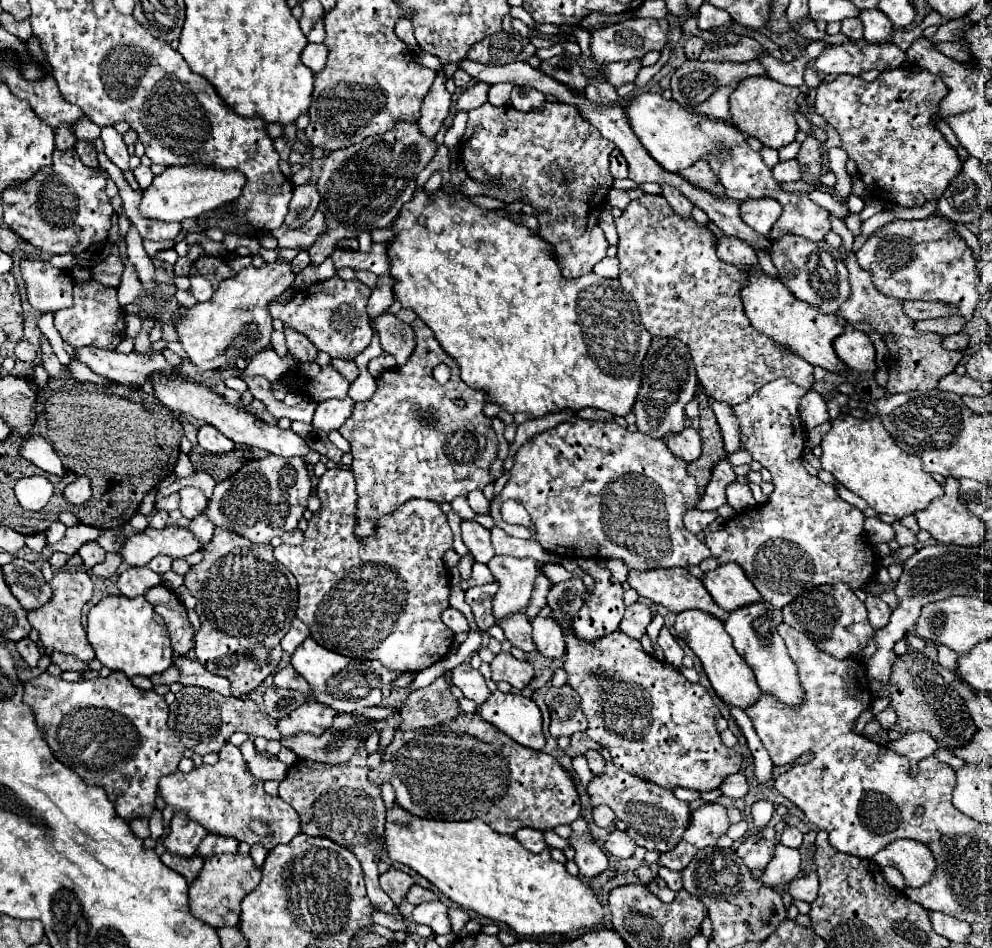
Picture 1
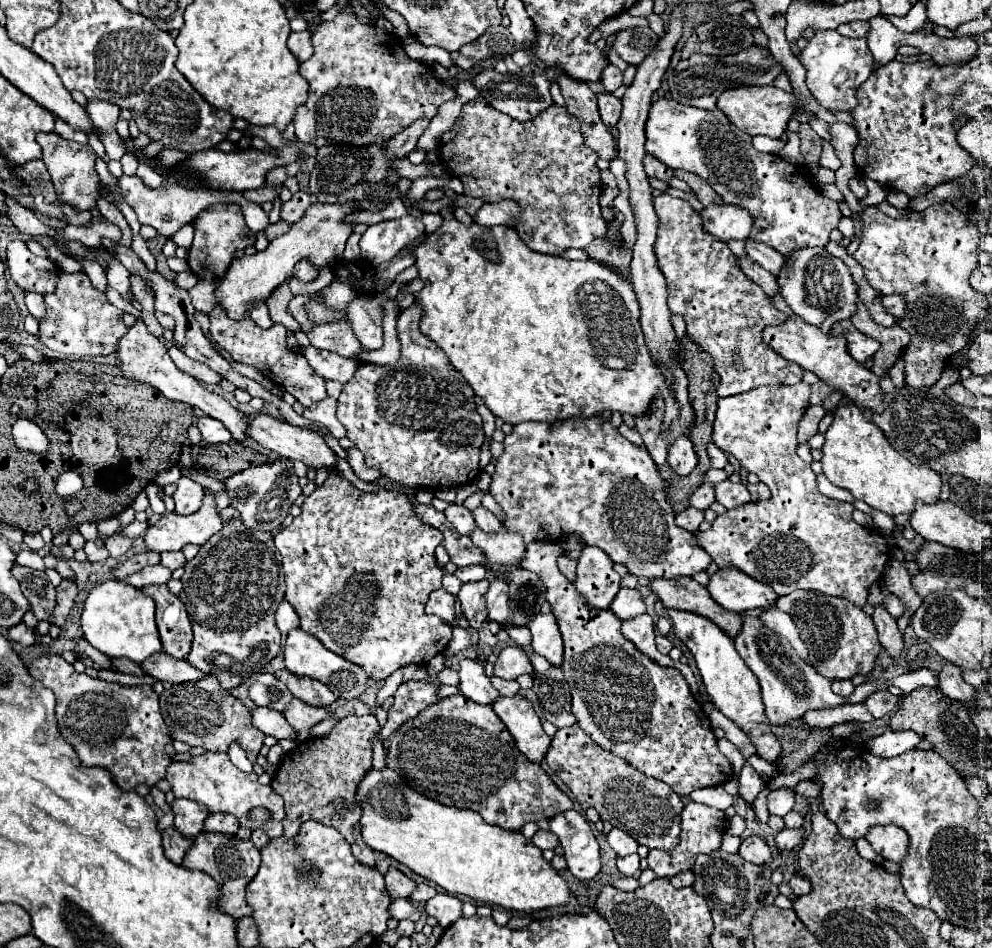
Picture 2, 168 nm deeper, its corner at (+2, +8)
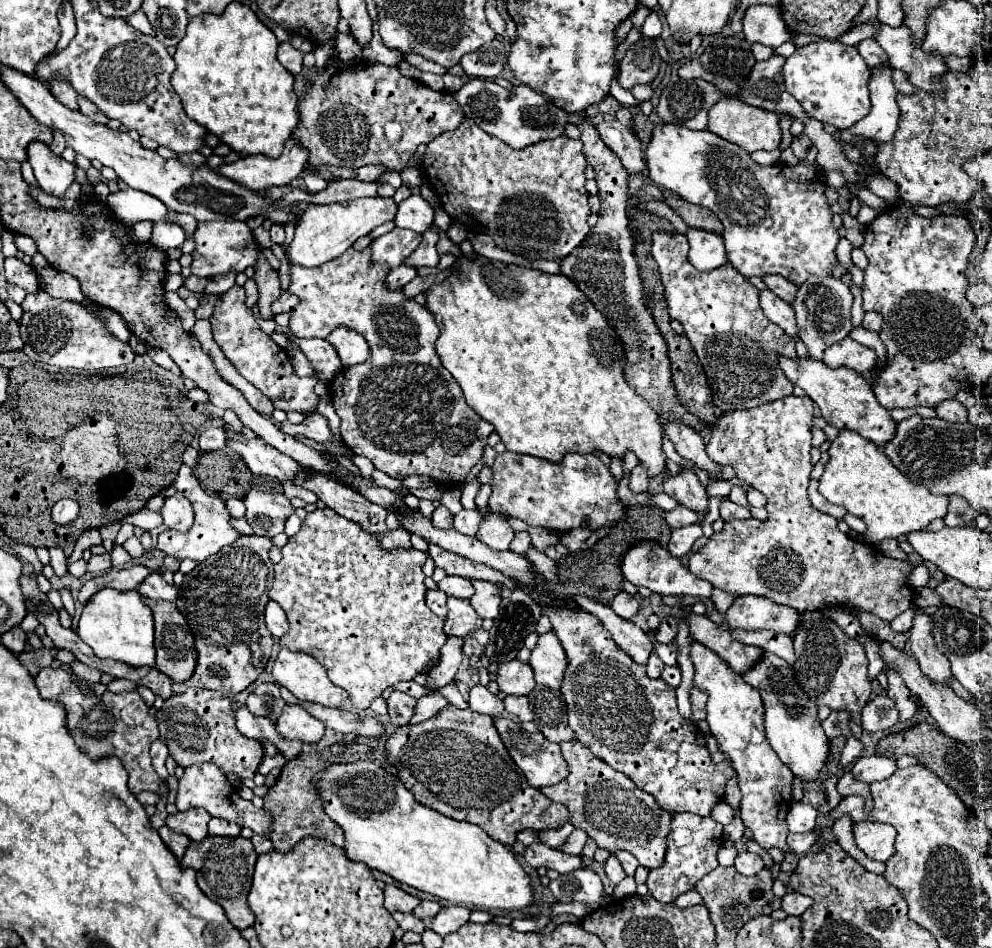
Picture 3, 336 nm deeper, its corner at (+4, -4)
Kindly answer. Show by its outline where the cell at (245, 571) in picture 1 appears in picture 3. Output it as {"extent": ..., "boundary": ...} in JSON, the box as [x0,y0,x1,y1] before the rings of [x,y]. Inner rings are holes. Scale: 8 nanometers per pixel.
{"extent":[174,537,274,695],"boundary":[[[240,537],[232,545],[226,545],[220,553],[208,561],[198,563],[178,591],[176,607],[186,617],[196,637],[198,665],[194,675],[174,691],[182,693],[190,685],[198,689],[212,689],[224,695],[236,695],[244,691],[266,669],[272,651],[272,635],[264,625],[264,609],[272,587],[274,565],[268,557],[272,541],[268,537]]]}

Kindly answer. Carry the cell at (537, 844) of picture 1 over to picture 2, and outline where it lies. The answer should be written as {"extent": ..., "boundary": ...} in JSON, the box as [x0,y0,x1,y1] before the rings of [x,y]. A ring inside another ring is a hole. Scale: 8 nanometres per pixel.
{"extent":[532,831,558,849],"boundary":[[[536,831],[536,835],[532,837],[532,843],[538,847],[538,849],[554,849],[556,845],[558,845],[558,839],[556,839],[556,835],[554,833],[550,833],[550,831]]]}

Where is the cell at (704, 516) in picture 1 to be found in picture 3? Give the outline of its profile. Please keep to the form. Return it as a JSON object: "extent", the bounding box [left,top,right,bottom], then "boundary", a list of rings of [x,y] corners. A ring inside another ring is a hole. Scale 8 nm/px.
{"extent":[668,523,702,557],"boundary":[[[694,523],[694,525],[688,525],[688,527],[680,527],[676,531],[672,531],[672,537],[670,537],[670,543],[668,543],[668,553],[672,553],[672,557],[684,557],[690,553],[694,541],[702,537],[702,527],[700,523]]]}

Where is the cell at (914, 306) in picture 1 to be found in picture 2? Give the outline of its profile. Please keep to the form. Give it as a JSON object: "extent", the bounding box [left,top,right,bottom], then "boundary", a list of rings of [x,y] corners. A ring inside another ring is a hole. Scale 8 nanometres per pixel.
{"extent":[882,295,906,319],"boundary":[[[898,295],[882,297],[882,305],[884,305],[884,307],[886,307],[886,311],[888,311],[888,313],[892,313],[896,319],[902,319],[902,313],[904,313],[904,307],[906,307],[904,297],[898,297]]]}

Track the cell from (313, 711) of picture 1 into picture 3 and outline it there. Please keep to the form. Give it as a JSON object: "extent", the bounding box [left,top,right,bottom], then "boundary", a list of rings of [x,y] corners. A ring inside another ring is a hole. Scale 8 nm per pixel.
{"extent":[276,705,324,743],"boundary":[[[286,705],[276,719],[276,729],[284,739],[300,739],[302,743],[316,743],[324,735],[324,723],[306,713],[300,705]]]}

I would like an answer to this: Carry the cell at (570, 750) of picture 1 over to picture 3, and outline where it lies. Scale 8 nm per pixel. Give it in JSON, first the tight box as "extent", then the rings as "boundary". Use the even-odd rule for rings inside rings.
{"extent":[542,739,672,867],"boundary":[[[574,739],[568,743],[560,743],[560,747],[570,767],[570,775],[558,785],[544,787],[542,793],[554,803],[566,805],[570,811],[570,823],[576,829],[584,829],[600,849],[606,849],[608,853],[624,849],[630,851],[642,867],[660,867],[666,853],[672,815],[662,811],[656,805],[654,797],[640,791],[624,773],[614,771],[604,761],[594,757],[584,743]]]}

